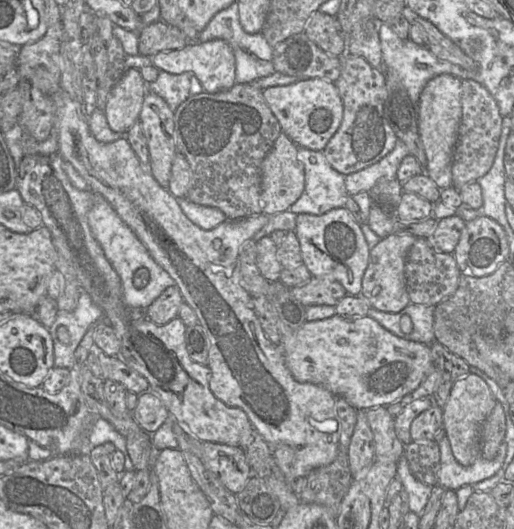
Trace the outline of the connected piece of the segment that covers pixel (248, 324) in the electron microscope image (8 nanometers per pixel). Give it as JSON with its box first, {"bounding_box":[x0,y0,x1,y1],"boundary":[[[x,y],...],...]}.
{"bounding_box":[53,86,342,485],"boundary":[[[61,86],[60,89],[53,96],[56,116],[58,121],[58,153],[64,159],[64,161],[70,162],[80,175],[86,180],[88,187],[94,193],[105,198],[115,209],[120,218],[133,230],[139,240],[147,247],[150,255],[153,259],[171,276],[175,281],[175,286],[178,287],[184,302],[189,305],[195,312],[199,325],[206,332],[210,348],[208,353],[207,367],[210,369],[209,387],[211,392],[216,398],[224,402],[229,407],[235,407],[243,410],[255,431],[271,446],[279,443],[284,443],[291,446],[295,451],[294,462],[291,470],[285,473],[284,476],[290,485],[291,481],[297,477],[306,477],[307,474],[321,466],[332,463],[338,453],[339,441],[342,431],[341,420],[337,414],[335,395],[326,390],[325,388],[311,384],[297,381],[290,370],[288,369],[283,354],[281,345],[273,344],[265,335],[258,318],[255,315],[252,307],[252,297],[248,291],[244,288],[239,272],[239,250],[241,246],[247,241],[251,240],[253,236],[270,220],[272,215],[260,213],[249,217],[244,217],[237,220],[227,220],[224,223],[218,225],[214,229],[204,230],[198,225],[194,224],[182,211],[179,206],[178,200],[173,196],[167,188],[162,187],[153,175],[144,168],[133,148],[129,144],[128,140],[124,137],[120,137],[112,142],[103,143],[99,142],[91,133],[88,125],[88,116],[83,110],[83,106],[79,101],[71,98],[68,92],[64,91]]]}

